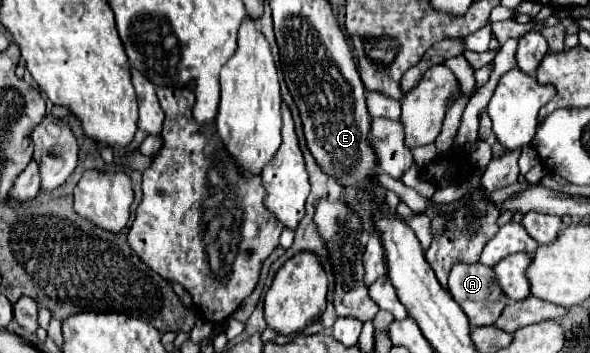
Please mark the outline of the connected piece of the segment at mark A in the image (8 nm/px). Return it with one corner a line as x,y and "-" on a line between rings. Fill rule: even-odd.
476,262
476,264
456,264
448,276
448,290
454,296
454,300
458,302
458,306
464,310
464,314
470,320
472,328
478,326
492,326
498,316
502,314
504,306
508,304
508,296
504,296
504,292
500,292
500,288
496,288
496,278
492,268

